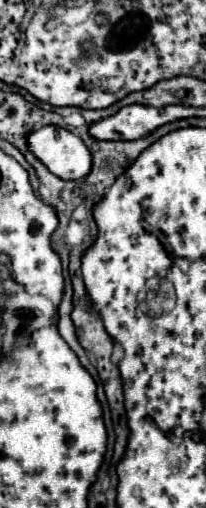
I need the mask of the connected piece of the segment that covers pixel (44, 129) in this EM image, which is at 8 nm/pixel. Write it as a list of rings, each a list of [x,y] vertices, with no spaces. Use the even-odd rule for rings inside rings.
[[[39,126],[27,134],[29,150],[59,178],[79,180],[91,170],[91,154],[83,140],[59,126]]]

